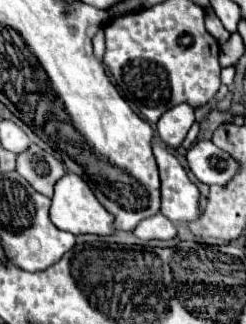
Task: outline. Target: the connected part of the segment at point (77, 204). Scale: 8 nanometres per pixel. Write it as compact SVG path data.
M68 172L60 184L54 186L54 196L52 196L52 208L50 208L50 220L60 228L68 230L72 234L98 234L98 236L110 236L116 232L114 228L114 216L96 200L92 194L90 186Z

